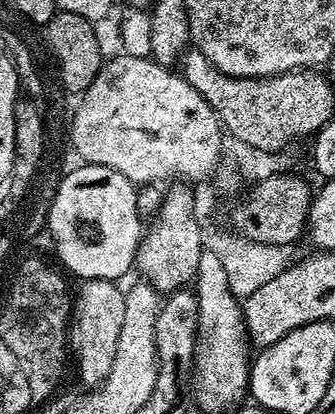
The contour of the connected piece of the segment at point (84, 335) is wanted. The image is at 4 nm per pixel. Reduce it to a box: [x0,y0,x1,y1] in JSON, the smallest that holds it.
[69,278,126,388]

